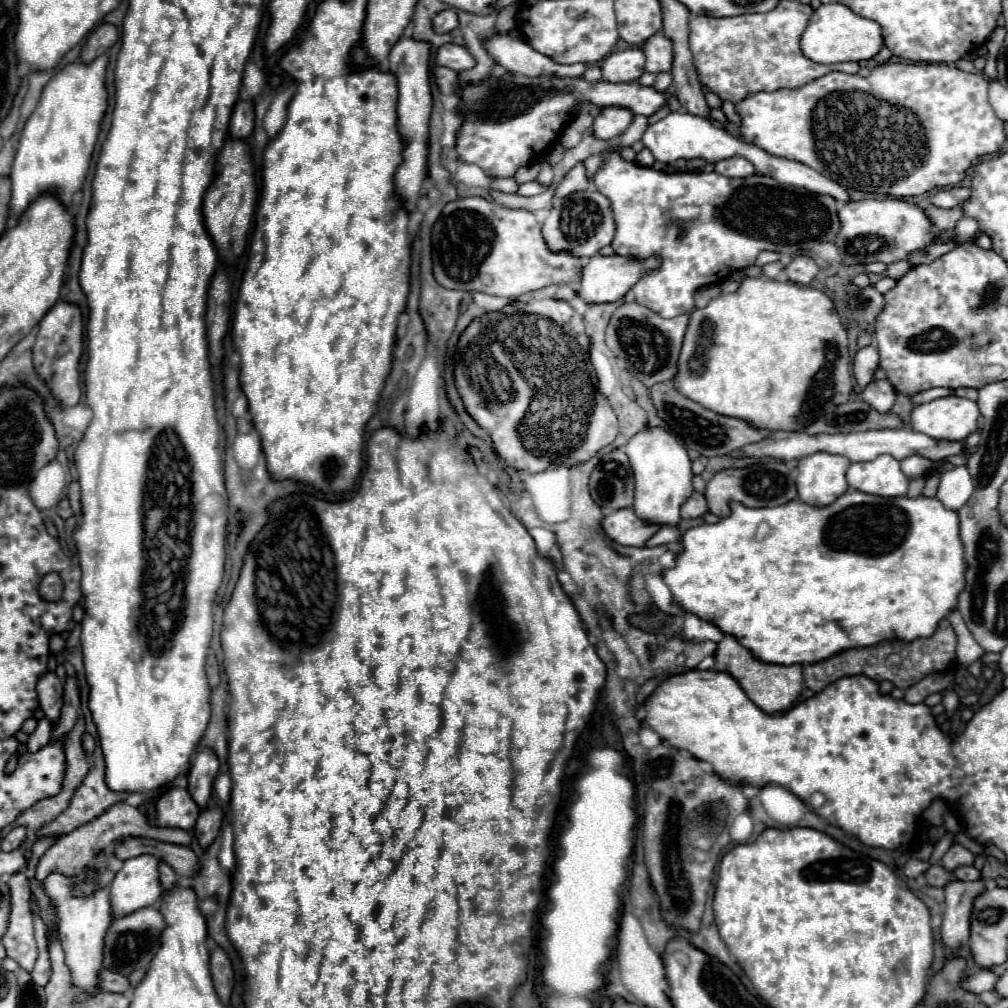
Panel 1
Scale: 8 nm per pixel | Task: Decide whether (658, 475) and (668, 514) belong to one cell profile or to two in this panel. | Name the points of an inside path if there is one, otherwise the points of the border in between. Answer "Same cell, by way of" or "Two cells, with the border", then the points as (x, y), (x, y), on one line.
Same cell, by way of (656, 498)

